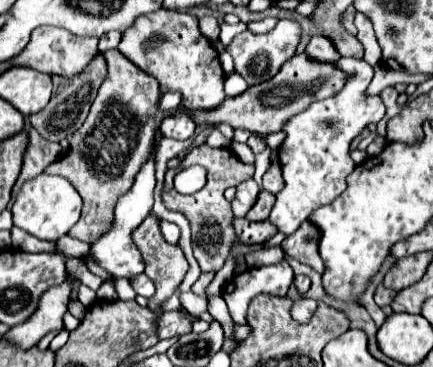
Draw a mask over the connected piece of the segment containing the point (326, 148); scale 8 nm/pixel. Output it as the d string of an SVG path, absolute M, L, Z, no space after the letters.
M342 57L334 65L346 75L344 89L330 99L314 101L308 109L288 119L288 123L282 127L286 139L278 149L278 155L286 187L276 195L270 221L286 235L292 235L300 223L306 221L312 211L316 211L316 207L332 203L346 189L346 177L356 167L350 157L352 139L358 137L368 123L378 123L386 113L386 107L378 95L366 95L374 69L364 59Z

